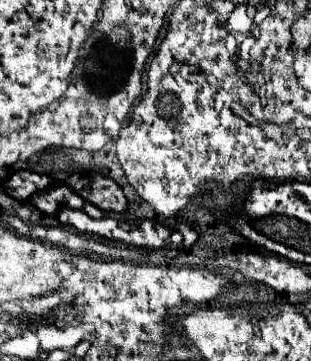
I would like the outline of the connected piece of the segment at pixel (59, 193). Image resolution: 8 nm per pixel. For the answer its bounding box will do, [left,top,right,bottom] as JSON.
[30,185,84,215]

